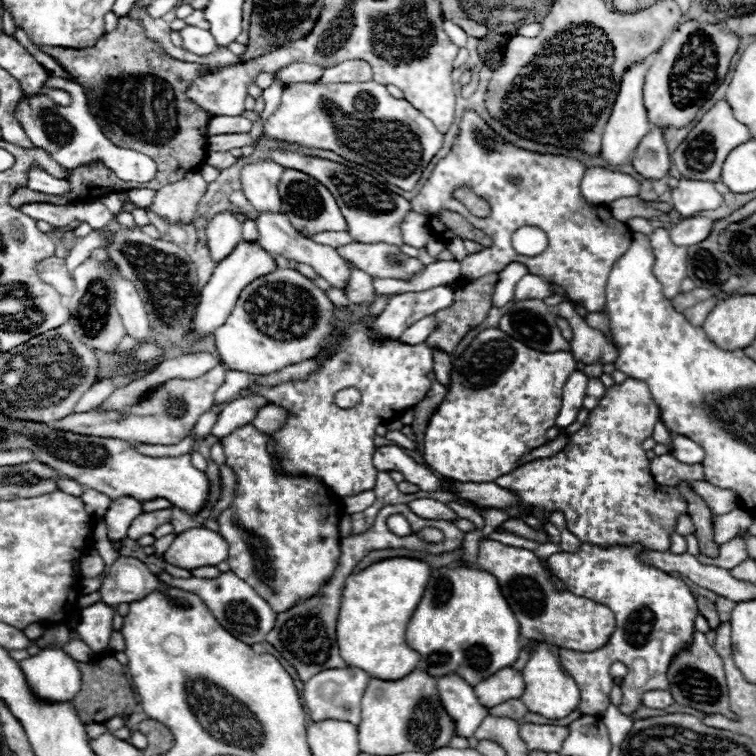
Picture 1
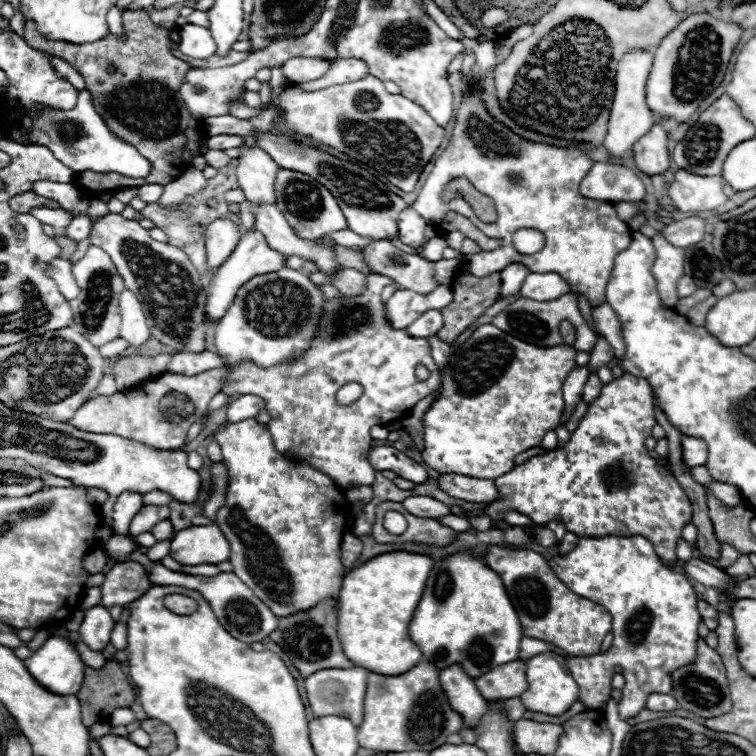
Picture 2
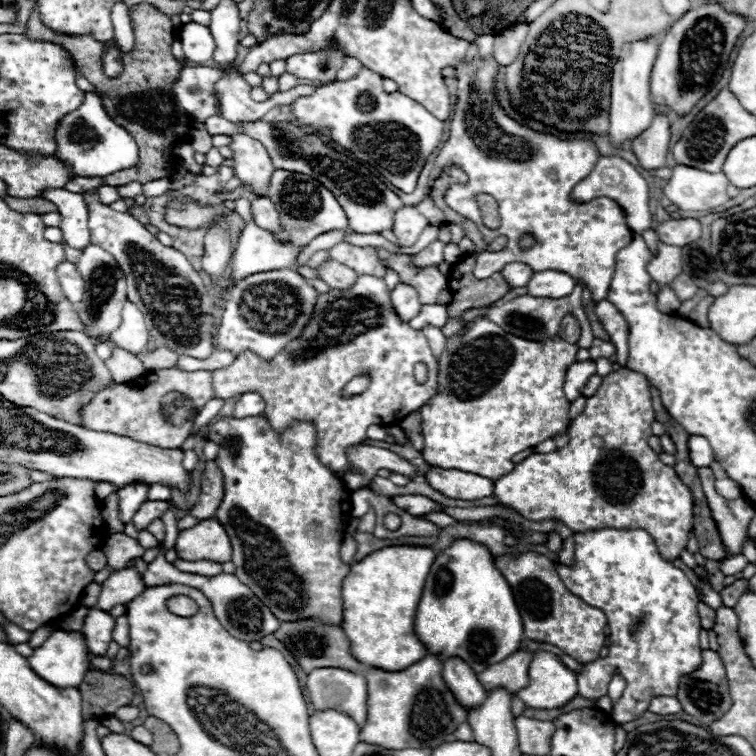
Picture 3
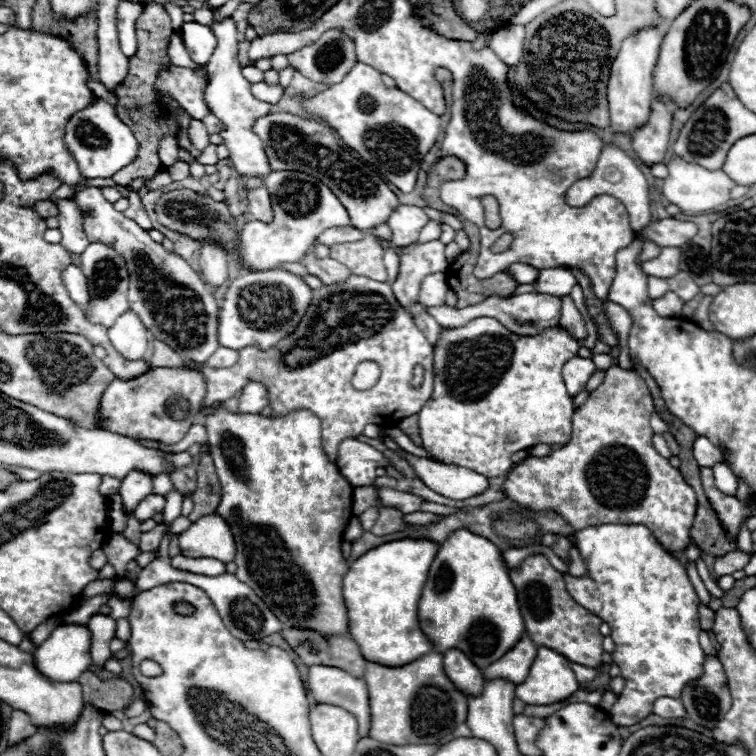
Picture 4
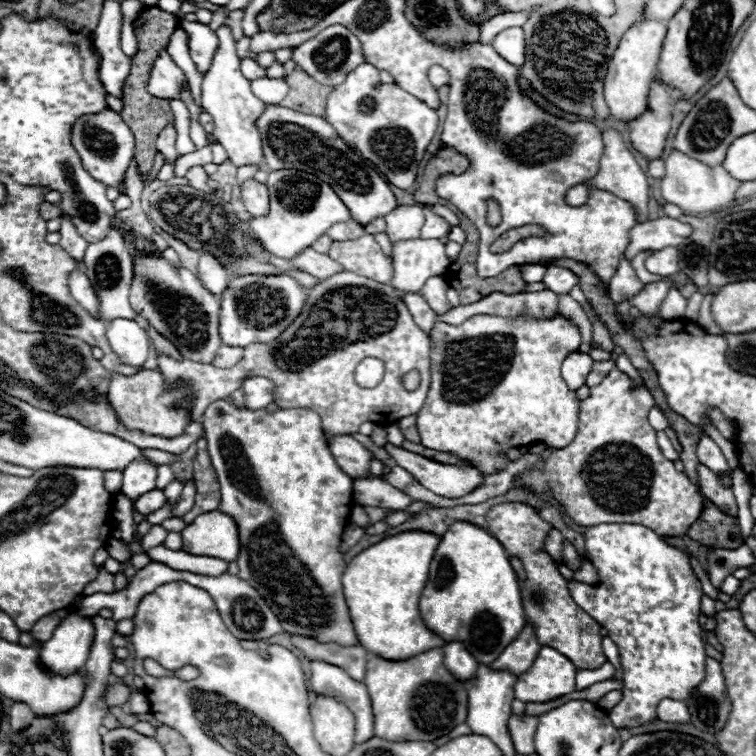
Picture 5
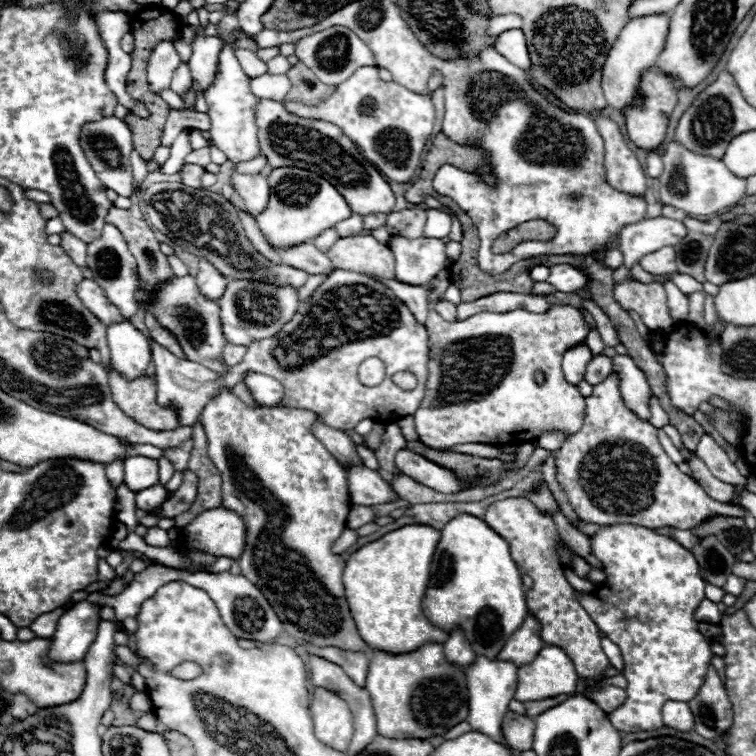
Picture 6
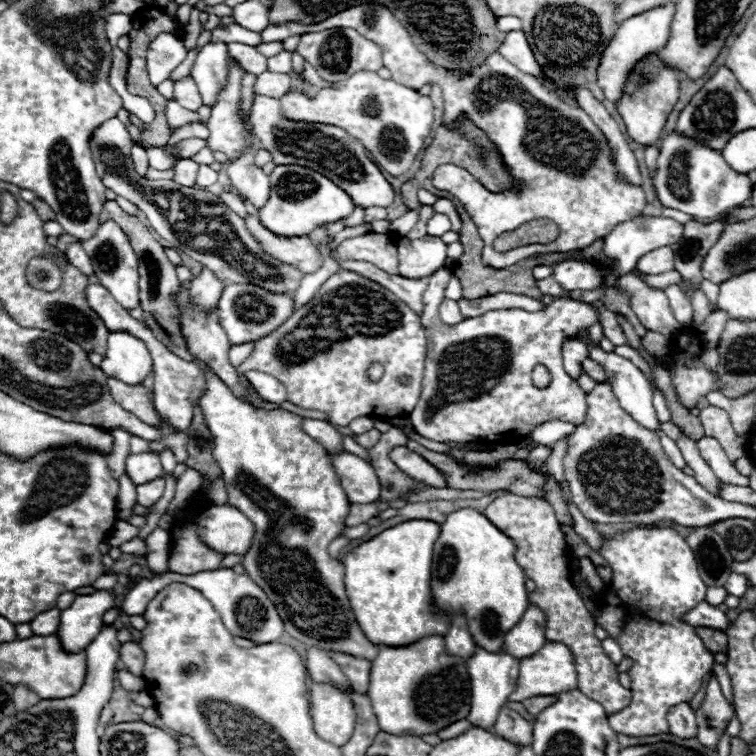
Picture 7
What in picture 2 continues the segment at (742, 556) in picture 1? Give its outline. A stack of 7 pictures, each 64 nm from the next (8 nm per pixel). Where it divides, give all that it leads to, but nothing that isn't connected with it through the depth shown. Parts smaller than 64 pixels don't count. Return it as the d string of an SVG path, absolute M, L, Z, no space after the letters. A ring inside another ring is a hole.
M724 544L724 546L722 546L722 558L720 558L720 560L708 560L708 558L702 558L702 560L704 560L704 562L718 564L718 566L726 568L726 566L730 566L738 556L740 556L740 552L738 552L738 550L734 550L730 544Z

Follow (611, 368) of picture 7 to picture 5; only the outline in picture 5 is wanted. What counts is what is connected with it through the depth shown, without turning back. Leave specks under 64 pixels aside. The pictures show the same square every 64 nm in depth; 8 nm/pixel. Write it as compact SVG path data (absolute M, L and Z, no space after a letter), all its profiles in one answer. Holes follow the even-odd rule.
M622 354L616 358L616 368L620 370L620 372L624 372L626 376L632 376L632 380L636 380L636 386L644 386L644 380L642 380L642 376L640 376L640 372L632 366L632 362L628 360L628 356Z

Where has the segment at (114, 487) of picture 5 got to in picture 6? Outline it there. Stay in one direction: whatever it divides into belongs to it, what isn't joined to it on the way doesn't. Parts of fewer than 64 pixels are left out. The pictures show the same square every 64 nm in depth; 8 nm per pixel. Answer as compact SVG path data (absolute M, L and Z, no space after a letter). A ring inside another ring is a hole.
M114 460L110 464L106 464L106 476L114 486L122 484L122 476L124 476L124 462L122 460Z

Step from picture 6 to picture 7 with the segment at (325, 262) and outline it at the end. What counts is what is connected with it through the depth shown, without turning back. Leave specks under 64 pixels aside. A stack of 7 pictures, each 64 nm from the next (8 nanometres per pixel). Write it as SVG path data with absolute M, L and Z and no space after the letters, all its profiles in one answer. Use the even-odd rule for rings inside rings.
M246 204L246 208L248 208L246 228L262 244L264 252L268 252L270 256L274 256L276 260L280 260L284 264L292 264L292 266L300 268L300 272L304 272L304 274L316 272L322 266L322 262L324 262L322 254L318 252L318 248L312 246L312 242L306 236L298 236L298 238L276 236L272 232L268 232L268 228L264 228L264 224L260 222L258 208L254 204Z

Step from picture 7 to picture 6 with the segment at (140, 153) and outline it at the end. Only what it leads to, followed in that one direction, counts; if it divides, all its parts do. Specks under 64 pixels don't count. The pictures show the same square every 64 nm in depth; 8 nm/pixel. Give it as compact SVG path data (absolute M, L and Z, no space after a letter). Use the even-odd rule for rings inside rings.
M133 150L130 155L132 174L134 176L134 184L139 188L146 175L148 174L147 163L142 159L140 154Z

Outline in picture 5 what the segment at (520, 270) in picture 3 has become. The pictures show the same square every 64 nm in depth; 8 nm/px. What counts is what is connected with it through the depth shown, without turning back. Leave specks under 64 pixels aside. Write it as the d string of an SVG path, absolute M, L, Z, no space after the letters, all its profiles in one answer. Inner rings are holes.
M526 264L526 266L522 266L522 276L528 282L542 282L544 272L546 272L546 266L538 266L538 264Z

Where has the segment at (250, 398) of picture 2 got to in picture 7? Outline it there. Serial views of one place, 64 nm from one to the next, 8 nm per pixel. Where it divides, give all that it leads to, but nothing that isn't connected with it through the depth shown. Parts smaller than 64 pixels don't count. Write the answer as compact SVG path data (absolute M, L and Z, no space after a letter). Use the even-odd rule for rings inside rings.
M250 370L246 374L250 386L256 390L258 396L262 396L264 400L268 402L274 402L274 404L282 404L286 402L286 388L284 384L280 384L280 380L276 380L274 376L268 376L266 372L256 372L256 370Z

